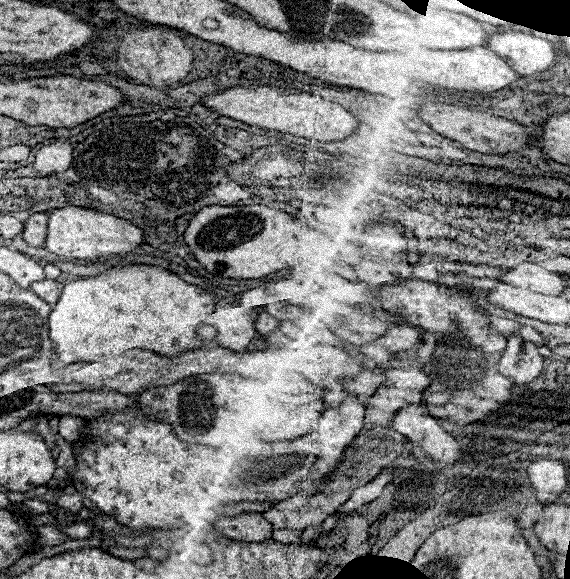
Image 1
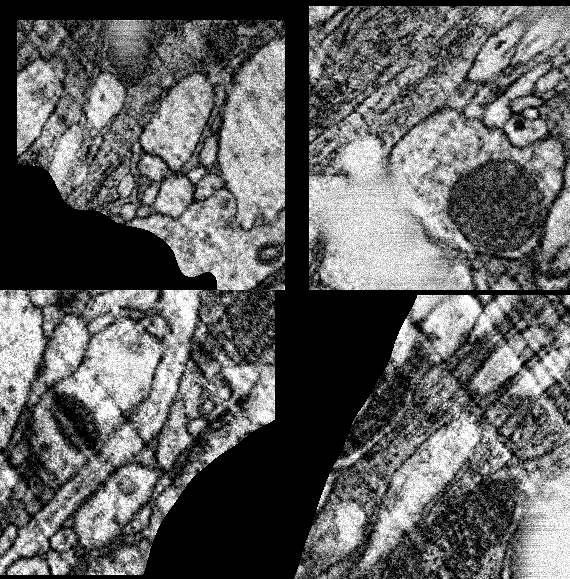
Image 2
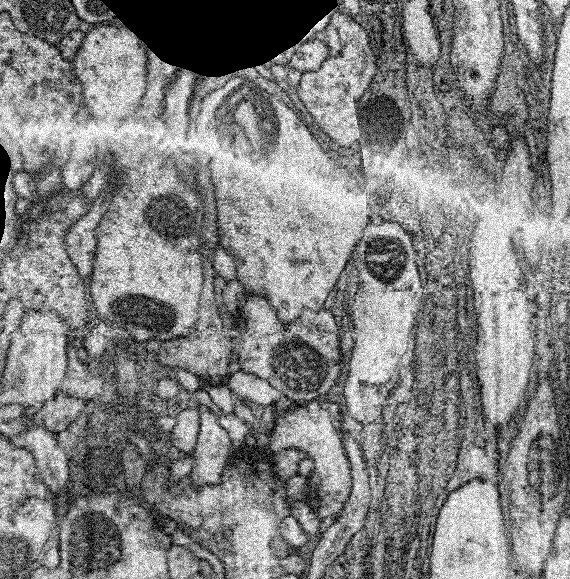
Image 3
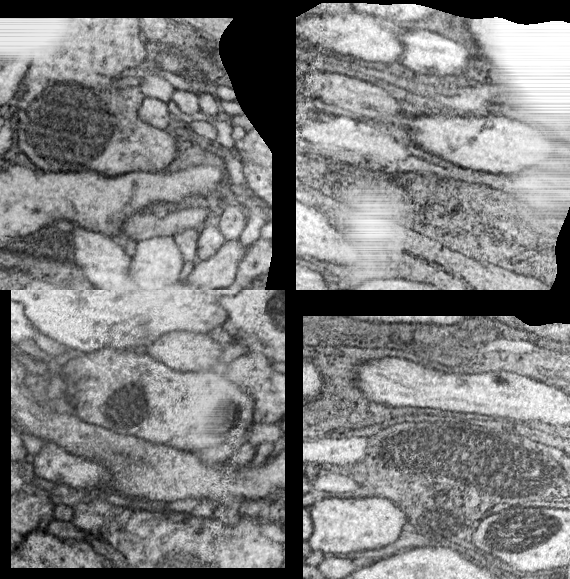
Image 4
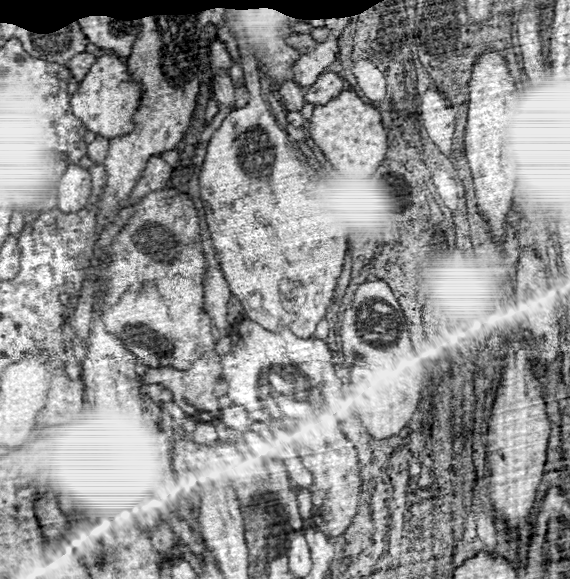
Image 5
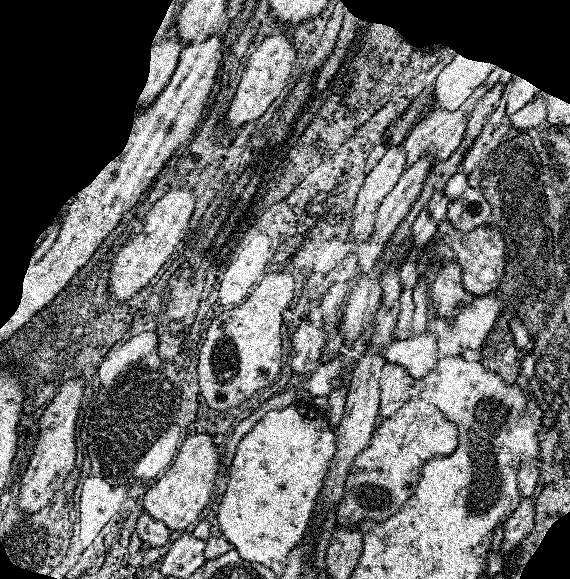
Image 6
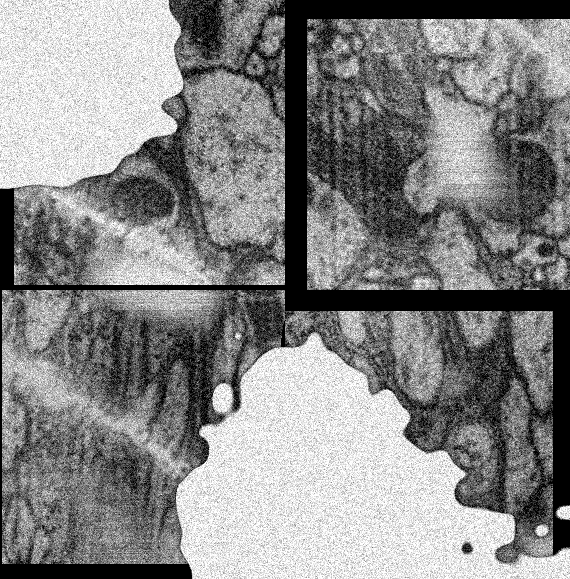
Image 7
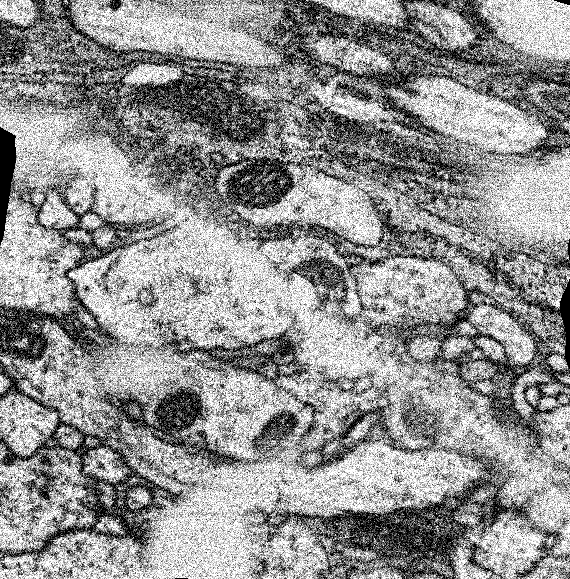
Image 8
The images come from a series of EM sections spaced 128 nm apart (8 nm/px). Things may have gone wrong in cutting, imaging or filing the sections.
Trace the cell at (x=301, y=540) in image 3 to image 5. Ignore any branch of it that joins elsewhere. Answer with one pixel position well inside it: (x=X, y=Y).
(x=300, y=562)

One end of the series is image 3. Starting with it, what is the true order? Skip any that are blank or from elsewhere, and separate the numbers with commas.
3, 5, 8, 4, 2, 7, 1, 6

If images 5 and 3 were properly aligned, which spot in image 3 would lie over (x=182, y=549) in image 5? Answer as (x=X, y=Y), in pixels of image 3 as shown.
(x=172, y=534)

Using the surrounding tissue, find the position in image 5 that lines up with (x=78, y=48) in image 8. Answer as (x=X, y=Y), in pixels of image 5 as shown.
(x=456, y=103)

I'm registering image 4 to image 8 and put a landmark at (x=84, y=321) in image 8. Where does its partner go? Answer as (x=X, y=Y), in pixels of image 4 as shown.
(x=22, y=327)

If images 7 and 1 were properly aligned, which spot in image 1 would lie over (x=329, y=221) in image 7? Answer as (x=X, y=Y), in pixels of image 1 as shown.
(x=464, y=554)

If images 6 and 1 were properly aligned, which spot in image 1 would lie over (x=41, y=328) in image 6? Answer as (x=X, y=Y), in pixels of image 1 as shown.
(x=186, y=47)

